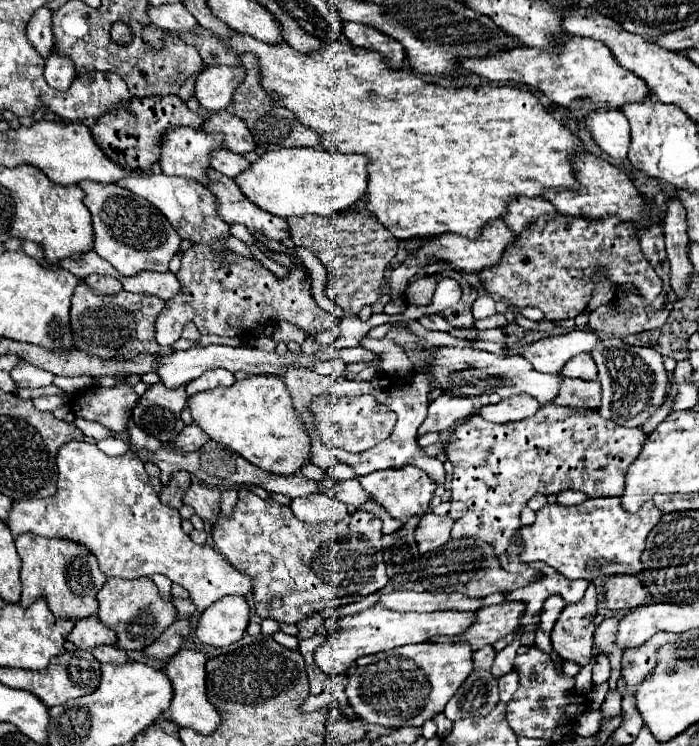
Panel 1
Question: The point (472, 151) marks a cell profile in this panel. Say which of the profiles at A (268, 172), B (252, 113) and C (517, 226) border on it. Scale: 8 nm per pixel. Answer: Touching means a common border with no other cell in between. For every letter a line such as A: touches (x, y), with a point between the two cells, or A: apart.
A: touches (352, 153)
B: touches (274, 100)
C: touches (518, 196)

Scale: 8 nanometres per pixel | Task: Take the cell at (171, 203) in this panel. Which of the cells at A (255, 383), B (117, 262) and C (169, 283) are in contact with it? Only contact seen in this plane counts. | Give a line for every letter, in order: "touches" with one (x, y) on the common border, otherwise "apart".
A: apart
B: touches (153, 206)
C: apart

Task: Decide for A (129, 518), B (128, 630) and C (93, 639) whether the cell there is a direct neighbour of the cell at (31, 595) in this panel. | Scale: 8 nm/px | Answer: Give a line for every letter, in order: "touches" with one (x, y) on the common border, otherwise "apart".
A: touches (72, 543)
B: touches (96, 596)
C: touches (85, 617)

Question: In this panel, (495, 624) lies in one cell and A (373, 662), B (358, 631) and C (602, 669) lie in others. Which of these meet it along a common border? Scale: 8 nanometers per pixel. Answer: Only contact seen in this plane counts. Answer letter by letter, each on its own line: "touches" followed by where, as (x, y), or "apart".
A: touches (468, 643)
B: touches (468, 626)
C: apart

